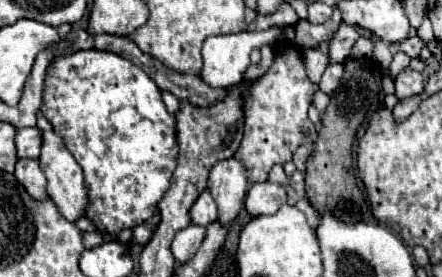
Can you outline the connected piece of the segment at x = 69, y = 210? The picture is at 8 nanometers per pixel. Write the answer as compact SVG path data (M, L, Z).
M44 132L42 134L42 154L38 158L40 162L40 168L44 170L46 178L48 178L48 186L46 186L46 192L50 196L50 200L56 202L60 214L70 220L70 222L76 222L78 218L86 216L86 210L90 206L90 200L88 200L88 190L86 190L86 180L84 180L84 174L82 174L82 168L78 166L78 162L74 160L74 156L66 150L66 144L62 142L62 138L56 134L56 132Z

